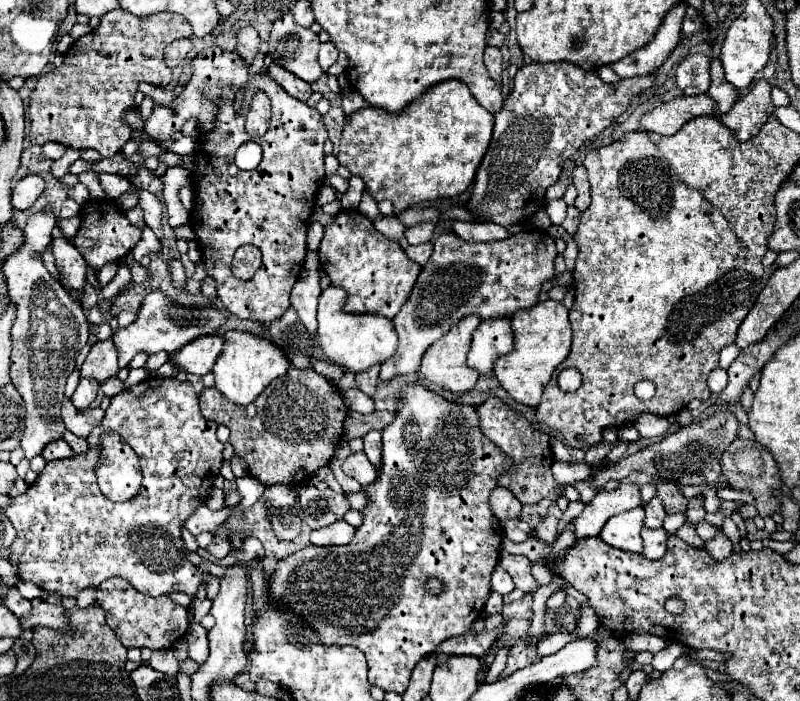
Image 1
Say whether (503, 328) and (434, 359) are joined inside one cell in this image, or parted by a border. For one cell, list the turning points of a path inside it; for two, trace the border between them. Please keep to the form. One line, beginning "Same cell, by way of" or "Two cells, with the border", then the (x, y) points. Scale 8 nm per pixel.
Two cells, with the border (481, 320), (481, 323), (474, 331), (467, 356), (468, 365), (472, 369), (476, 369), (481, 375)

